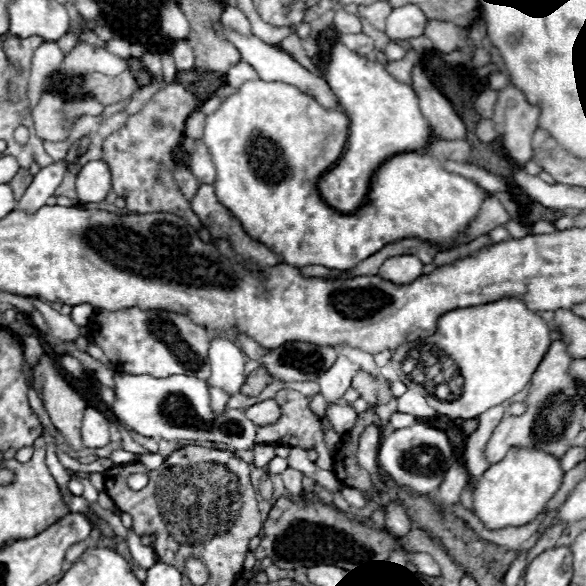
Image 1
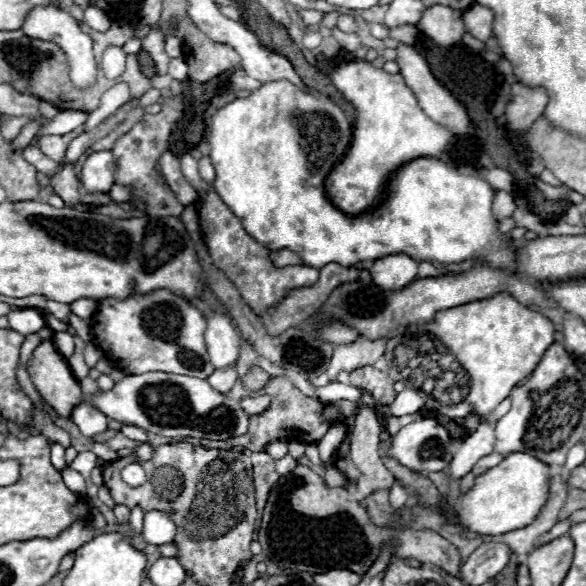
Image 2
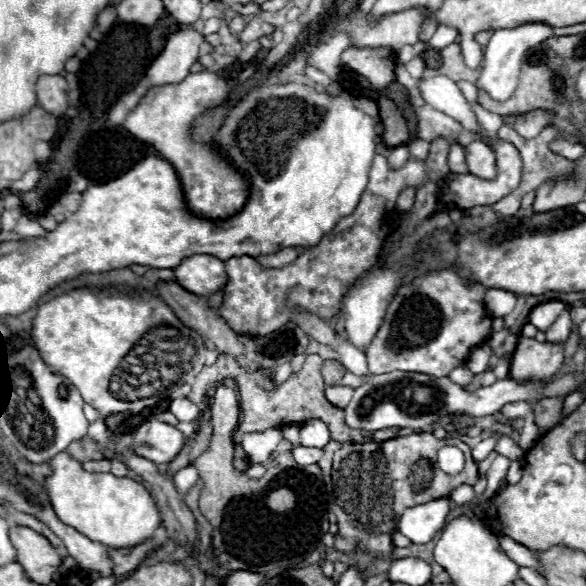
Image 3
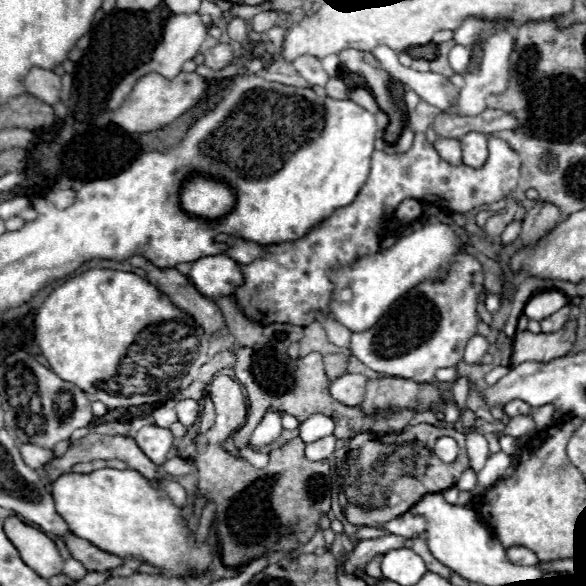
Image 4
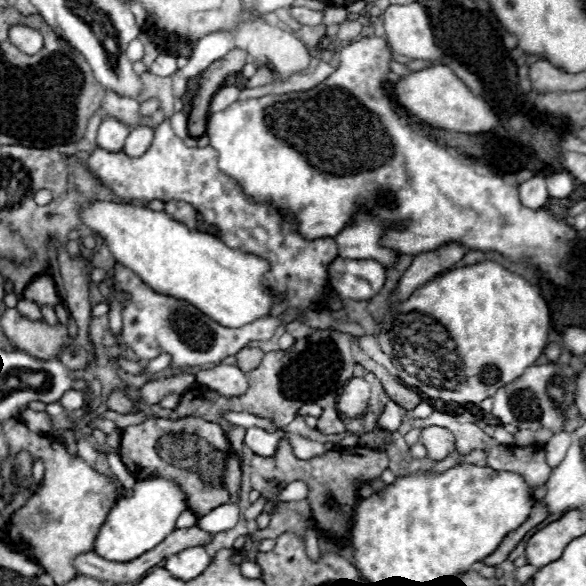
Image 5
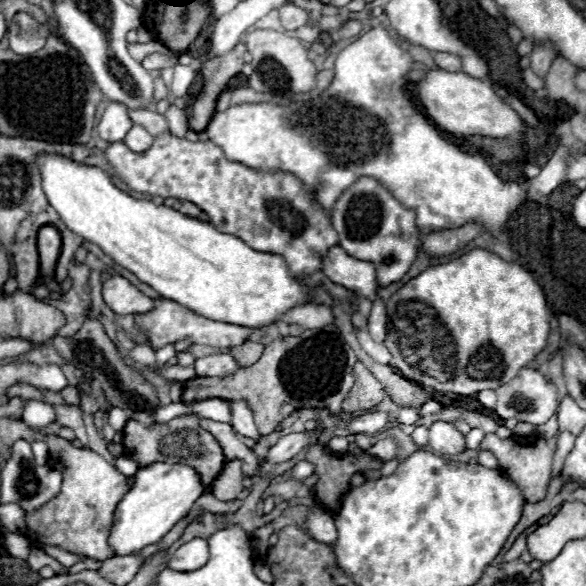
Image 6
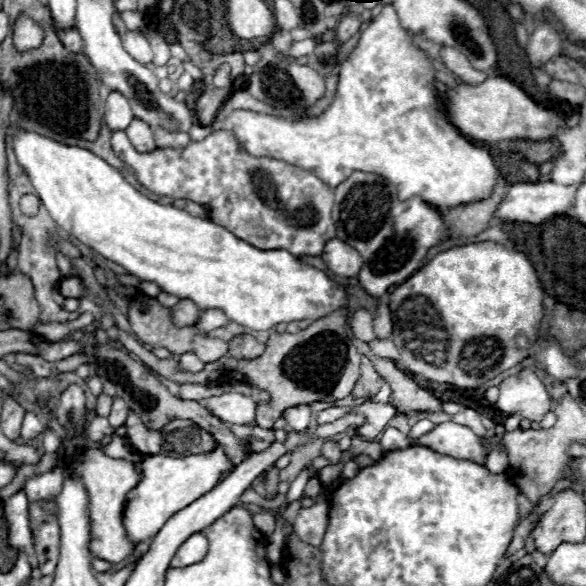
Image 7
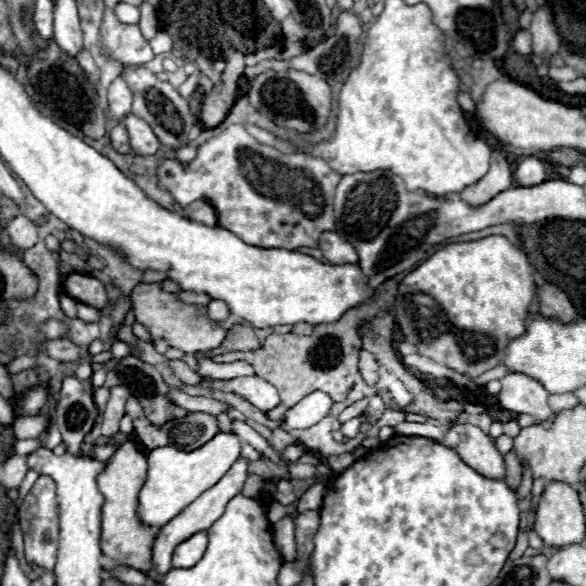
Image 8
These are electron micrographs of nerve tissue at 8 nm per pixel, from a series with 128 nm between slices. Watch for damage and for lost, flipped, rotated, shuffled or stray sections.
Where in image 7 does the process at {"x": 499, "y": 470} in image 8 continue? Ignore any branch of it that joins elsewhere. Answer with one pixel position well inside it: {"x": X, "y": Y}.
{"x": 459, "y": 442}

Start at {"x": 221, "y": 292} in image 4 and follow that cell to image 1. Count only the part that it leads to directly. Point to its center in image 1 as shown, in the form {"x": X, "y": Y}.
{"x": 400, "y": 270}

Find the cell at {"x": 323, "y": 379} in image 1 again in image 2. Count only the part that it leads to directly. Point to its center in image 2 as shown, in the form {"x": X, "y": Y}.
{"x": 345, "y": 358}

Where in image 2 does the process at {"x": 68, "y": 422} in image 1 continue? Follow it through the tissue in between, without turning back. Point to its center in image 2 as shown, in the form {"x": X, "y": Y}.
{"x": 50, "y": 371}

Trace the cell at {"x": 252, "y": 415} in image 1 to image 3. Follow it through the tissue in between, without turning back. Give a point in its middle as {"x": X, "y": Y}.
{"x": 339, "y": 395}

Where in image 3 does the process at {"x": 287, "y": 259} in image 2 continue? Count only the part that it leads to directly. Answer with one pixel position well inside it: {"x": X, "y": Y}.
{"x": 281, "y": 259}

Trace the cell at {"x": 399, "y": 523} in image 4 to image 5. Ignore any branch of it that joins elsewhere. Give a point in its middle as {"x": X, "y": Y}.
{"x": 222, "y": 518}

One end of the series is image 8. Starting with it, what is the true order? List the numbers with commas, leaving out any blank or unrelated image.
8, 7, 6, 5, 4, 3, 2, 1

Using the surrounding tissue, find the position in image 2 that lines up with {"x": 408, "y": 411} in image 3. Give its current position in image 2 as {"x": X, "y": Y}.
{"x": 177, "y": 411}

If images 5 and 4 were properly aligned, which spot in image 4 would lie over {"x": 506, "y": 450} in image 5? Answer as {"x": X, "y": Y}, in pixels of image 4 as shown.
{"x": 79, "y": 450}

